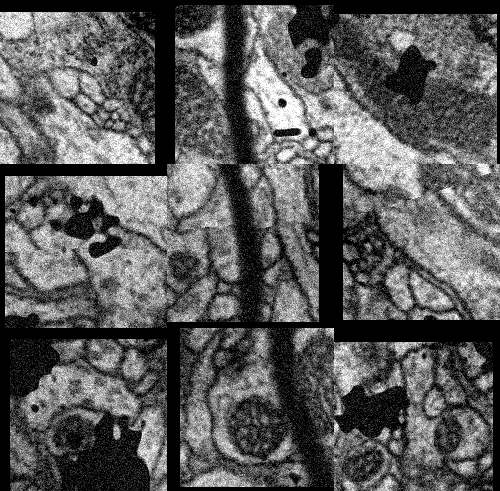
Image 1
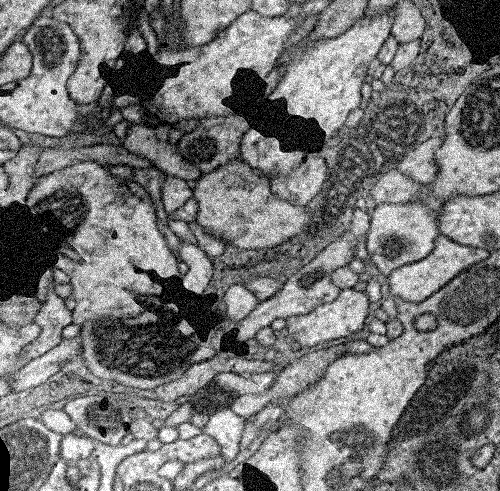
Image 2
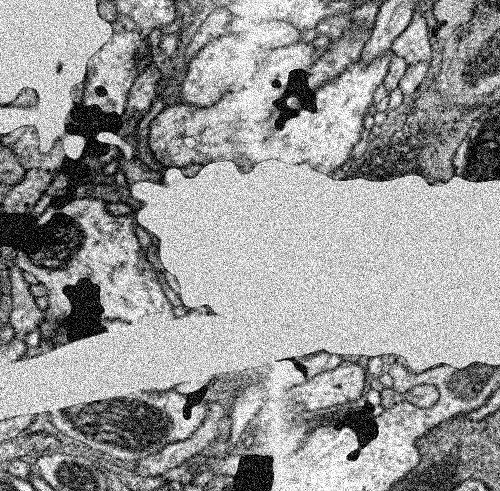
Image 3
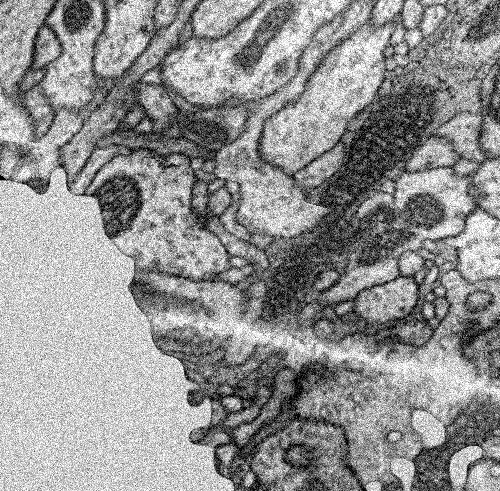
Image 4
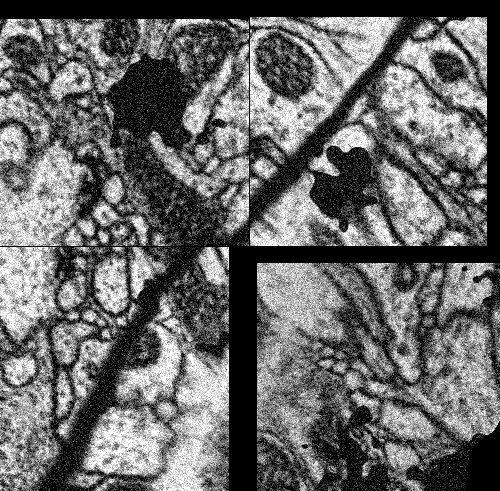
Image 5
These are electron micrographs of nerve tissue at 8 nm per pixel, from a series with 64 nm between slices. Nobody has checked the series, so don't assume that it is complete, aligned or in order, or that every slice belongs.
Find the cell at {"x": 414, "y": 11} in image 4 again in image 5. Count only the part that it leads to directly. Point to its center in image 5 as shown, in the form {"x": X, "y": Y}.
{"x": 460, "y": 391}

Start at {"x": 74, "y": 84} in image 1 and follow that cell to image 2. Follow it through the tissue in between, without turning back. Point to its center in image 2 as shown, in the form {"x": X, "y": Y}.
{"x": 409, "y": 25}

